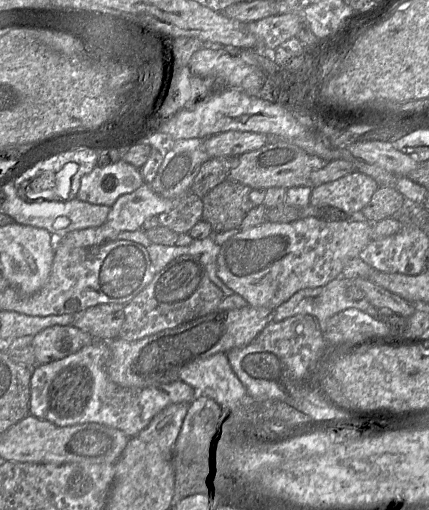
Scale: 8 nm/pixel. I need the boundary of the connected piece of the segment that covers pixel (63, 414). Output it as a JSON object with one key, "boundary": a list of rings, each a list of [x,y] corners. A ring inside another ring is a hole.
{"boundary":[[[96,340],[67,357],[34,366],[30,378],[30,415],[59,427],[99,423],[133,437],[168,405],[189,404],[197,395],[180,380],[140,389],[121,387],[108,377],[109,358],[108,342]]]}

